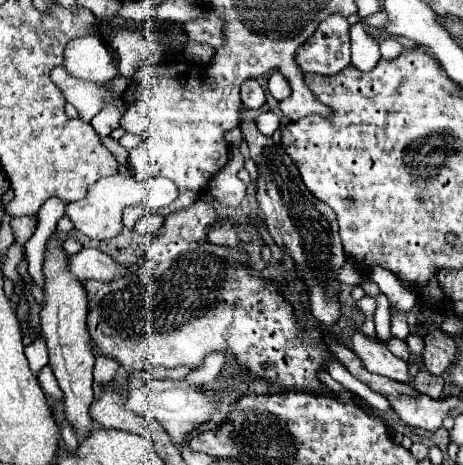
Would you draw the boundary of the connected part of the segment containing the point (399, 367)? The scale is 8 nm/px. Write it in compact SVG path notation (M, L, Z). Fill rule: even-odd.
M356 329L354 335L352 335L352 349L362 359L362 363L366 365L366 369L370 373L384 375L388 379L396 379L396 381L402 381L402 383L414 381L414 377L408 371L408 361L392 355L384 341L368 339L368 337L362 335L360 329Z

